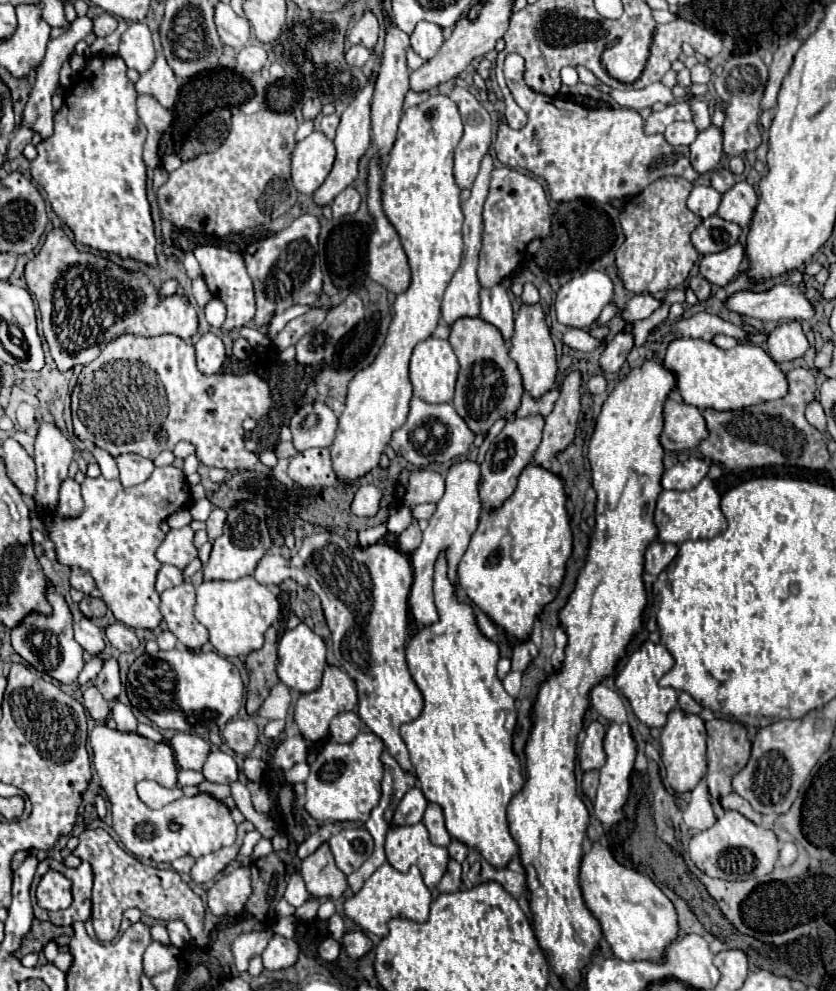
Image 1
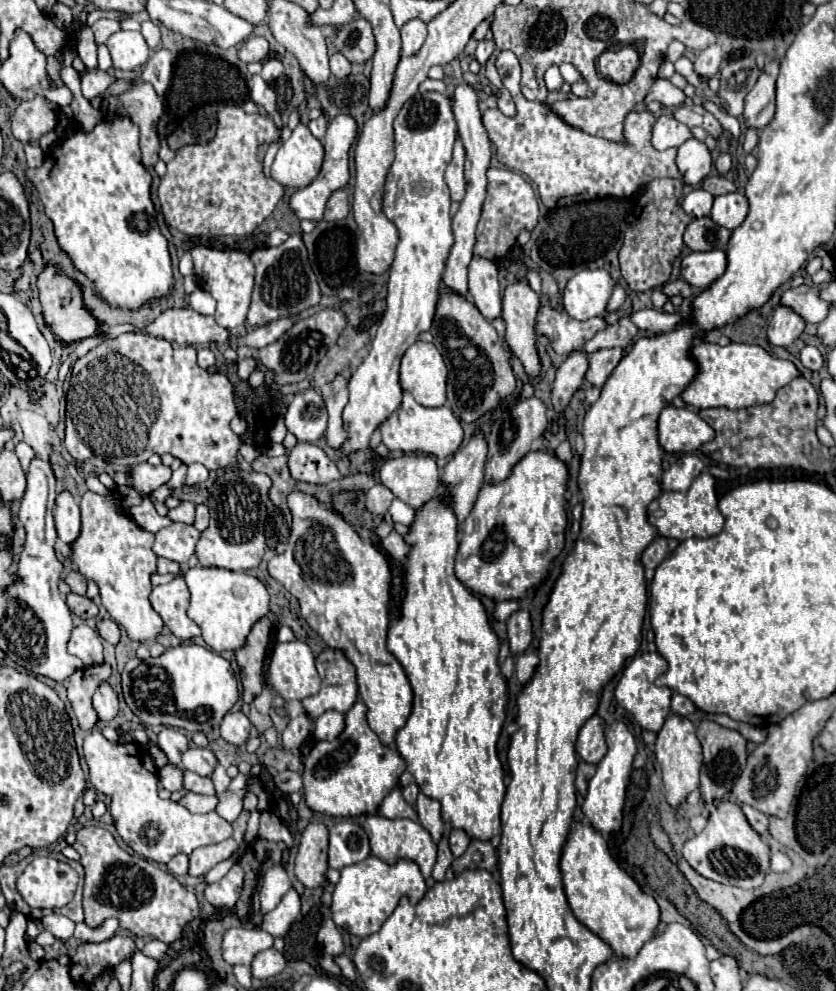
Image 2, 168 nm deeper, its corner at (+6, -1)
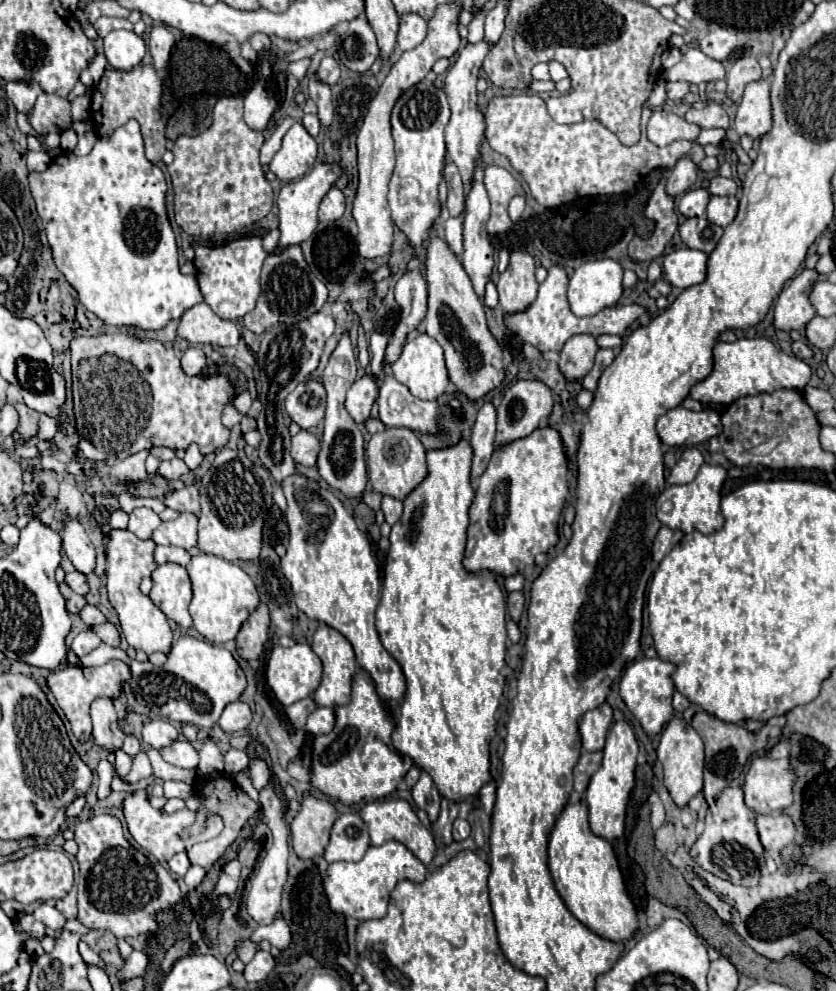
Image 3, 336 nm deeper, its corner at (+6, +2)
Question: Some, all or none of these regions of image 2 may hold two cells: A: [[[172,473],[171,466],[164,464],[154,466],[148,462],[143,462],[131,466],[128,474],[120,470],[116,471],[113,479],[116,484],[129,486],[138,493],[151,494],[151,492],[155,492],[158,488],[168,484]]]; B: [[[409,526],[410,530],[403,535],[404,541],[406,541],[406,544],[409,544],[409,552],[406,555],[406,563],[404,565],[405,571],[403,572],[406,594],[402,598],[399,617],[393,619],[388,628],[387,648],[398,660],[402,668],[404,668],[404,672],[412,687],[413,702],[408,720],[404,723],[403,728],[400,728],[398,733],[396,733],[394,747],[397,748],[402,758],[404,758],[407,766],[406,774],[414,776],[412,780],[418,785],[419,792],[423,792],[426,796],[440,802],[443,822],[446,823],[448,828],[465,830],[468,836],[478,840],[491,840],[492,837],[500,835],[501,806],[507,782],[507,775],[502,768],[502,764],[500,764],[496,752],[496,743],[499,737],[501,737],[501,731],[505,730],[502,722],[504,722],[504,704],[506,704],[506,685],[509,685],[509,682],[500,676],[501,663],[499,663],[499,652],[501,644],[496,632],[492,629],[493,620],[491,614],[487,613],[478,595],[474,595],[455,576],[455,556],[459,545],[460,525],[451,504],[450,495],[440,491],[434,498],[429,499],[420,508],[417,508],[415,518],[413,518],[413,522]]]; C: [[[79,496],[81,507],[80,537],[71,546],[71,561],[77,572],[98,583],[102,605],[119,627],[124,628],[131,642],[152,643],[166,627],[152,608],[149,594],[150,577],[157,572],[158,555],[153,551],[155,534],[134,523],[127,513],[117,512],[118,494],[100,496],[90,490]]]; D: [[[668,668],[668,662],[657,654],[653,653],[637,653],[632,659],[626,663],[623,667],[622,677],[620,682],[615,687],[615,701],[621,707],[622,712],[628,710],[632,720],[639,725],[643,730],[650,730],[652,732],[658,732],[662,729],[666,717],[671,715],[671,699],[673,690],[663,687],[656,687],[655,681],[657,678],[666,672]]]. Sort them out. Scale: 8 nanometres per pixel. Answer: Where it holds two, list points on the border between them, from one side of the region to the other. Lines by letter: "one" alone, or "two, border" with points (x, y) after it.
A: one
B: one
C: one
D: one

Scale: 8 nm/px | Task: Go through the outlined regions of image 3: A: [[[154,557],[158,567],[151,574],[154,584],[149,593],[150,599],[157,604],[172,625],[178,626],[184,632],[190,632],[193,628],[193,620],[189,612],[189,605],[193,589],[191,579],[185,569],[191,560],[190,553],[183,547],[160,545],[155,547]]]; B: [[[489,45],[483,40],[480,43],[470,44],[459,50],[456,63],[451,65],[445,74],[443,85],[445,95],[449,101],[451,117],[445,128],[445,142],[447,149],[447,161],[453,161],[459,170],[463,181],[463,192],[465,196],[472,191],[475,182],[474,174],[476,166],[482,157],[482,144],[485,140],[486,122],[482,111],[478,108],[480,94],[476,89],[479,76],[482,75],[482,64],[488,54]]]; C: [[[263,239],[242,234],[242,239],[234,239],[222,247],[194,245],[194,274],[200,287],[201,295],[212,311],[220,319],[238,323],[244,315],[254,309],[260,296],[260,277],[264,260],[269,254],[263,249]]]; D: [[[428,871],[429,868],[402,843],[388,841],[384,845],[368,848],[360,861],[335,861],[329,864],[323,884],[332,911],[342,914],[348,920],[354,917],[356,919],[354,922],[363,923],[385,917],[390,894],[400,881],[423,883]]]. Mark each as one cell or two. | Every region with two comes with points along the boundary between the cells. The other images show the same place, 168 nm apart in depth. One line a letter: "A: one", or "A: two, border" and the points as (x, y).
A: two, border (158, 566), (165, 562), (173, 562), (184, 567)
B: one
C: one
D: one

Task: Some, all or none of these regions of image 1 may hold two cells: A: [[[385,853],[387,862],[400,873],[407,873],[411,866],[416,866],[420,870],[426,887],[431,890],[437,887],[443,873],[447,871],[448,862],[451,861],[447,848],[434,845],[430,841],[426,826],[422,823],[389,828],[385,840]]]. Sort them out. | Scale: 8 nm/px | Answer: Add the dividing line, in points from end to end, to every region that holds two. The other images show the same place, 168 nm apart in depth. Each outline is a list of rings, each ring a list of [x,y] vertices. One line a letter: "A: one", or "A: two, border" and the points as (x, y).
A: one

